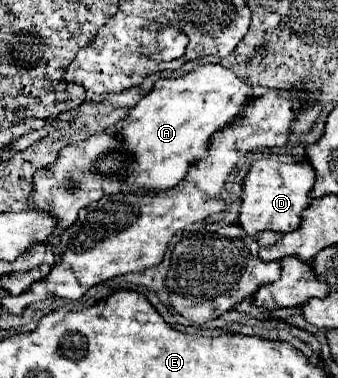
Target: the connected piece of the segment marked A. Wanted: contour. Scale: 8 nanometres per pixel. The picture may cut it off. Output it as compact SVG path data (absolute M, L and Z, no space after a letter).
M199 64L191 72L179 78L159 78L149 94L145 94L137 106L119 122L119 132L125 148L135 156L135 166L129 170L125 190L165 190L179 184L189 168L209 152L211 138L243 118L243 110L249 106L251 84L237 76L231 68L221 64Z

